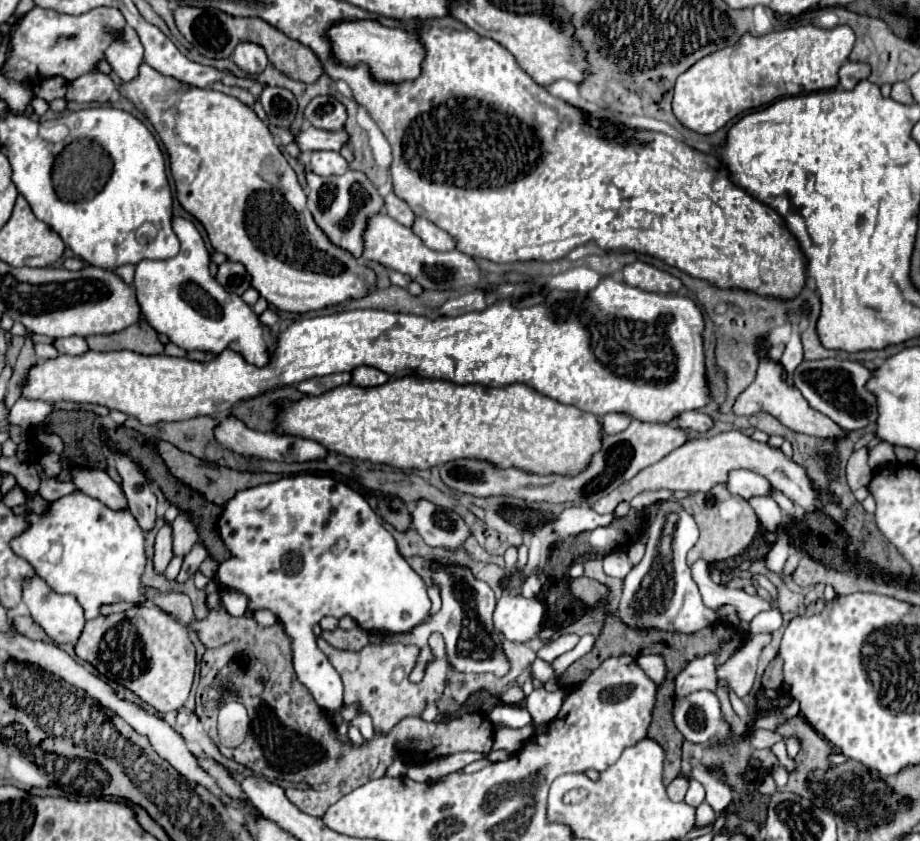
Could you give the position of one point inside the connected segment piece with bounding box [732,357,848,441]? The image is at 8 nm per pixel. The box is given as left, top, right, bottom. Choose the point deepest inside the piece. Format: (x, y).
(769, 393)

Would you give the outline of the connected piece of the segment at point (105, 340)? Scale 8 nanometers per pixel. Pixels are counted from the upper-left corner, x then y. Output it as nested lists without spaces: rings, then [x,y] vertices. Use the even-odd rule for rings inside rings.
[[[136,321],[134,325],[108,335],[90,335],[86,337],[92,351],[120,351],[128,349],[140,355],[160,355],[162,341],[156,337],[156,331],[146,321]]]

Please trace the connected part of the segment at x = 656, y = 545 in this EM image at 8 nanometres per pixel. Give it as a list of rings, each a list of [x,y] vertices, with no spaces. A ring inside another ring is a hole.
[[[662,499],[652,505],[658,507],[658,513],[648,529],[646,553],[624,579],[624,593],[618,603],[618,615],[634,629],[656,627],[666,631],[694,633],[712,625],[716,619],[716,613],[704,607],[698,585],[692,579],[690,567],[686,563],[686,553],[698,541],[698,525],[678,501]]]

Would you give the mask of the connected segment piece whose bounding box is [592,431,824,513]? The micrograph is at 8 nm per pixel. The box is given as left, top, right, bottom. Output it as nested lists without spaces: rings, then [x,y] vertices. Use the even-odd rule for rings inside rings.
[[[728,431],[728,433],[714,435],[714,437],[700,437],[700,439],[692,439],[692,441],[684,443],[680,449],[674,449],[672,453],[668,453],[668,457],[642,469],[636,477],[632,477],[630,481],[622,483],[618,489],[614,489],[610,495],[596,501],[592,509],[596,513],[612,513],[620,501],[630,501],[632,497],[636,497],[638,493],[644,493],[644,491],[660,491],[660,489],[710,491],[712,487],[726,483],[730,471],[734,471],[734,469],[750,469],[754,473],[760,473],[762,477],[766,477],[772,483],[774,489],[782,491],[790,501],[794,501],[808,513],[824,509],[824,505],[818,499],[818,493],[814,489],[814,481],[808,477],[808,473],[802,465],[798,465],[796,461],[786,457],[778,447],[770,447],[768,443],[754,441],[740,431]]]

